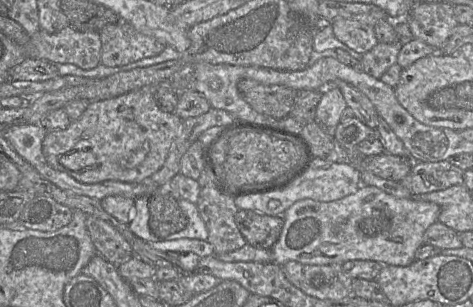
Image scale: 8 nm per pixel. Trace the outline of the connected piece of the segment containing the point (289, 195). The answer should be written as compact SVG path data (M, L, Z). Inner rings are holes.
M314 157L302 173L285 187L270 192L240 196L235 199L235 203L240 210L253 210L270 216L283 216L299 200L336 201L357 192L361 185L360 171L353 164L330 162ZM270 200L279 201L279 205L270 208L268 206Z

